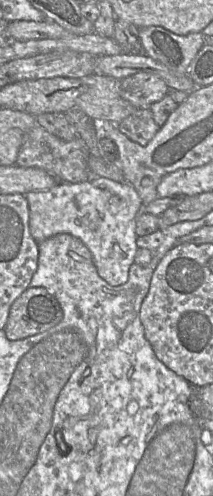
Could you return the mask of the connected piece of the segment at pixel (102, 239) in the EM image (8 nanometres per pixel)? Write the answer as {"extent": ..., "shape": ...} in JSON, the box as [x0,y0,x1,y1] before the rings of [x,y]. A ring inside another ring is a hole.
{"extent":[26,177,144,286],"shape":[[[91,177],[81,183],[58,183],[50,190],[30,192],[26,197],[30,233],[38,243],[56,234],[71,234],[89,248],[101,278],[111,286],[127,282],[138,249],[136,218],[144,212],[141,198],[132,185]]]}

